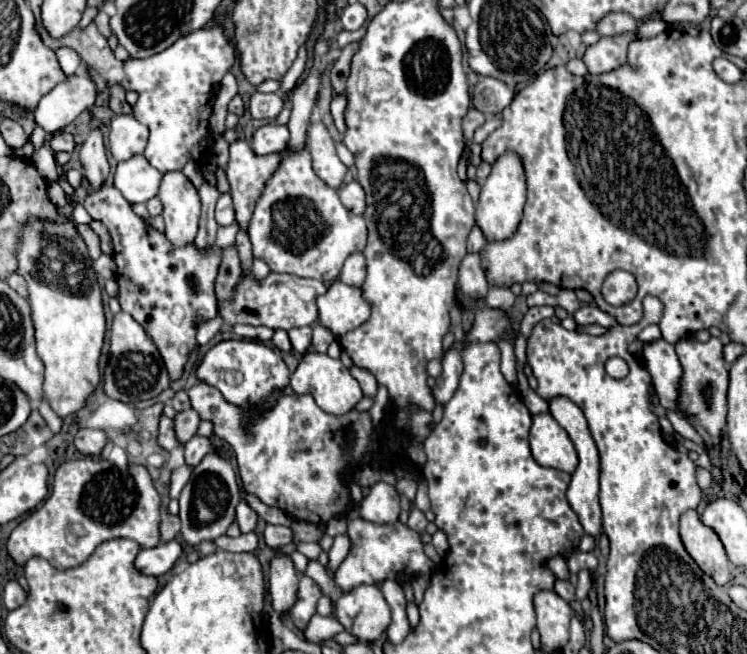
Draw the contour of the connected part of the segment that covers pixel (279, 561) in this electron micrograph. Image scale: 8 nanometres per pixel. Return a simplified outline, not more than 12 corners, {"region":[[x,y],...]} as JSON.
{"region":[[275,552],[269,568],[273,608],[295,604],[299,576],[291,556]]}

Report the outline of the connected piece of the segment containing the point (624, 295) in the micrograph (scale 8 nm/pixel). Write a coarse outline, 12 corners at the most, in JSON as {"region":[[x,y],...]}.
{"region":[[613,270],[603,296],[613,306],[631,302],[637,294],[635,276]]}

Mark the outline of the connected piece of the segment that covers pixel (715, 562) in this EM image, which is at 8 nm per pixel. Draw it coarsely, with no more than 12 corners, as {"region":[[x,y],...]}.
{"region":[[697,510],[681,516],[681,540],[695,564],[727,584],[731,564]]}

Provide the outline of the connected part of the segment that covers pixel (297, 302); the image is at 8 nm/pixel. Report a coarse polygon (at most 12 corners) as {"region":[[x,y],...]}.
{"region":[[237,246],[215,280],[227,326],[291,330],[317,322],[319,280],[243,274]]}

